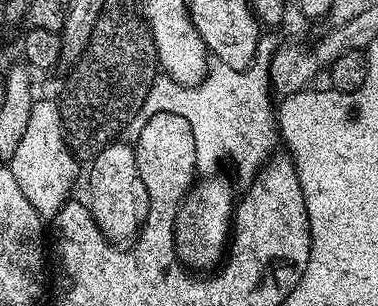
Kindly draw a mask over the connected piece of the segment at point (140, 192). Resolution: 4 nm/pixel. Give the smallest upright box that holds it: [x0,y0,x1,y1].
[90,141,148,245]

